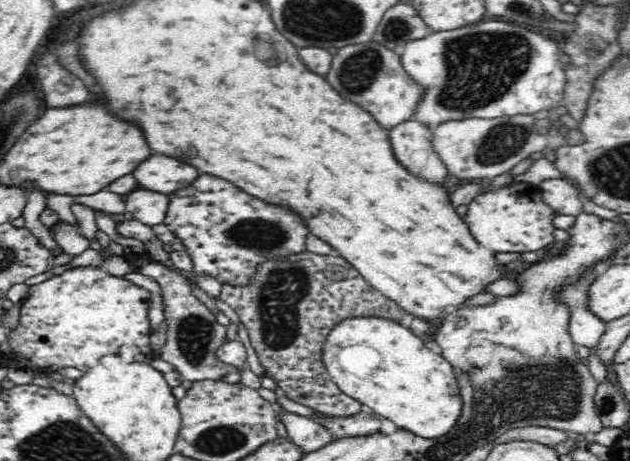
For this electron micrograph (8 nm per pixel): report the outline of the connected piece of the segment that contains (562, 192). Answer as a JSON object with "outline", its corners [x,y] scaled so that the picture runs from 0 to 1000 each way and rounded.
{"outline":[[[898,388],[863,390],[856,399],[856,406],[863,438],[879,449],[886,464],[914,469],[924,458],[921,416],[905,393]]]}

